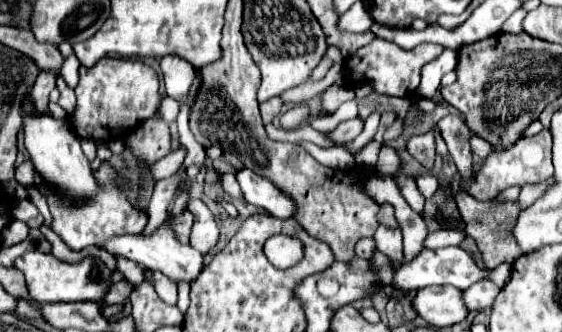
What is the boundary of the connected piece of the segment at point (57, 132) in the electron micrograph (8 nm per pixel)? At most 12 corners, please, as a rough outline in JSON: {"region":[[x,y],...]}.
{"region":[[21,105],[35,171],[73,197],[95,195],[67,117]]}

